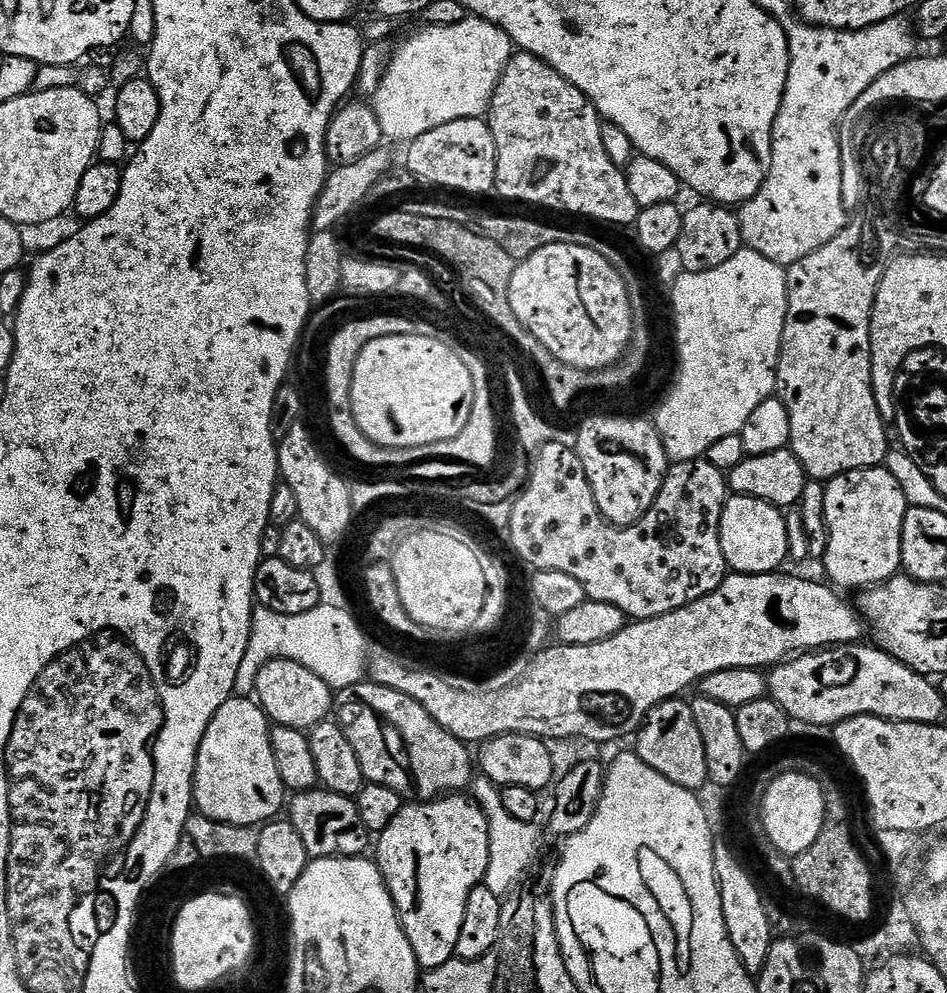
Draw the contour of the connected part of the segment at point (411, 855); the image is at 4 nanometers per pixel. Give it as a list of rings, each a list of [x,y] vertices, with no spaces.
[[[449,794],[427,802],[405,803],[398,818],[394,818],[394,822],[390,822],[390,826],[378,834],[375,848],[374,859],[380,865],[380,873],[390,890],[406,936],[410,938],[416,961],[424,970],[441,968],[456,956],[458,934],[462,934],[462,920],[466,918],[466,902],[470,898],[470,890],[484,883],[487,874],[490,830],[483,809],[474,799],[464,794]]]

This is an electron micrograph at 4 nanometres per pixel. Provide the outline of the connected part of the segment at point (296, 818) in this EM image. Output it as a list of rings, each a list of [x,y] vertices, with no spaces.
[[[315,788],[299,792],[292,799],[288,806],[288,819],[301,835],[311,859],[326,856],[361,856],[366,852],[367,846],[369,849],[372,842],[371,833],[362,822],[362,816],[351,797],[334,794],[325,788]]]

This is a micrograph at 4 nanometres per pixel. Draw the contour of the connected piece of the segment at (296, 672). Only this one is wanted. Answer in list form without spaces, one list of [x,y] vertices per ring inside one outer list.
[[[273,658],[266,661],[256,672],[254,696],[273,725],[301,730],[311,730],[315,724],[329,719],[334,708],[333,685],[293,660]]]

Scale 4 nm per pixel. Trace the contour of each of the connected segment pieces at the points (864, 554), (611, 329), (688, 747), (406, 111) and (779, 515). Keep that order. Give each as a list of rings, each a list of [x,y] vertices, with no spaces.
[[[884,466],[850,470],[846,474],[827,481],[824,493],[826,494],[828,545],[824,551],[822,563],[824,563],[825,570],[828,571],[829,578],[827,577],[827,579],[837,589],[863,590],[886,582],[890,577],[897,575],[901,571],[903,518],[906,517],[910,505],[902,494],[902,486],[898,486],[898,482],[894,482],[894,474],[890,474],[887,467]]]
[[[585,244],[542,246],[542,250],[530,254],[530,258],[519,261],[510,278],[510,313],[514,317],[515,323],[521,324],[525,332],[534,334],[534,338],[538,338],[538,342],[542,342],[542,346],[546,346],[546,350],[550,350],[550,354],[554,354],[554,358],[558,362],[564,362],[566,366],[574,366],[583,372],[603,372],[612,364],[617,364],[624,355],[625,348],[632,341],[632,311],[624,280],[618,274],[618,270],[614,270],[614,266],[610,266],[610,262],[606,262],[606,258],[602,258],[602,254],[594,254],[594,250],[590,250]]]
[[[682,698],[664,700],[644,715],[643,722],[634,736],[634,741],[636,740],[634,751],[636,756],[642,758],[651,769],[657,770],[668,781],[680,784],[684,789],[698,792],[701,791],[703,784],[709,783],[705,747],[702,746],[702,736],[698,732],[697,723],[694,722],[692,705],[689,701],[683,700]]]
[[[464,19],[468,20],[460,20],[457,24],[432,24],[414,33],[401,48],[399,45],[393,51],[382,86],[378,86],[378,94],[374,97],[374,111],[380,131],[387,139],[389,136],[392,140],[411,142],[434,130],[434,126],[446,126],[446,122],[487,117],[494,90],[506,66],[512,61],[514,45],[511,38],[489,20]]]
[[[729,495],[722,510],[720,541],[728,567],[736,574],[753,576],[763,572],[775,572],[783,569],[784,560],[789,559],[784,512],[758,498]]]

